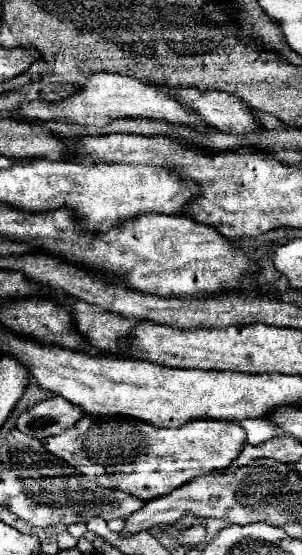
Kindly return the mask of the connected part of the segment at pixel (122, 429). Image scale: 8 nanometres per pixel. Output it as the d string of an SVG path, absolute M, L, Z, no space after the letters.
M83 415L65 433L45 437L43 445L55 457L67 461L85 475L111 475L113 489L127 491L143 501L163 497L193 481L205 471L225 469L245 443L245 431L229 421L189 421L181 427L155 427L125 417Z

